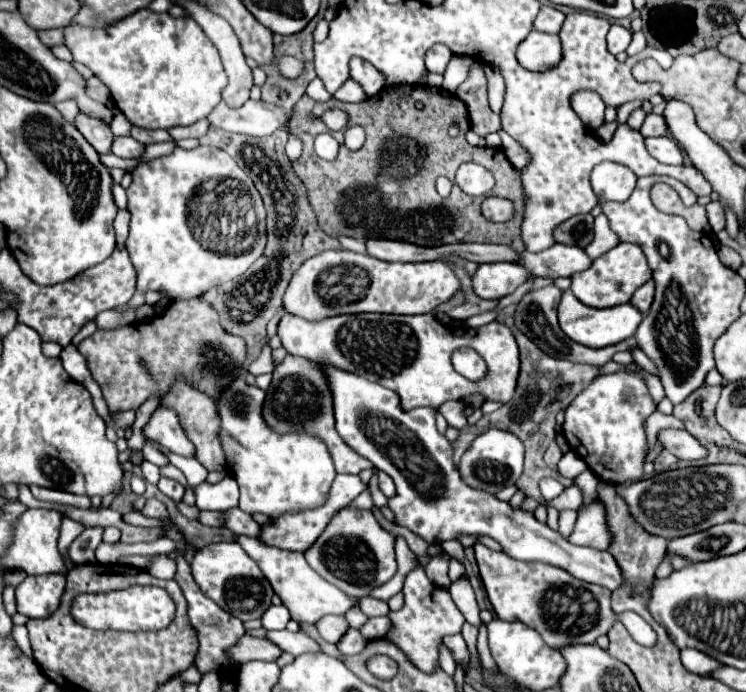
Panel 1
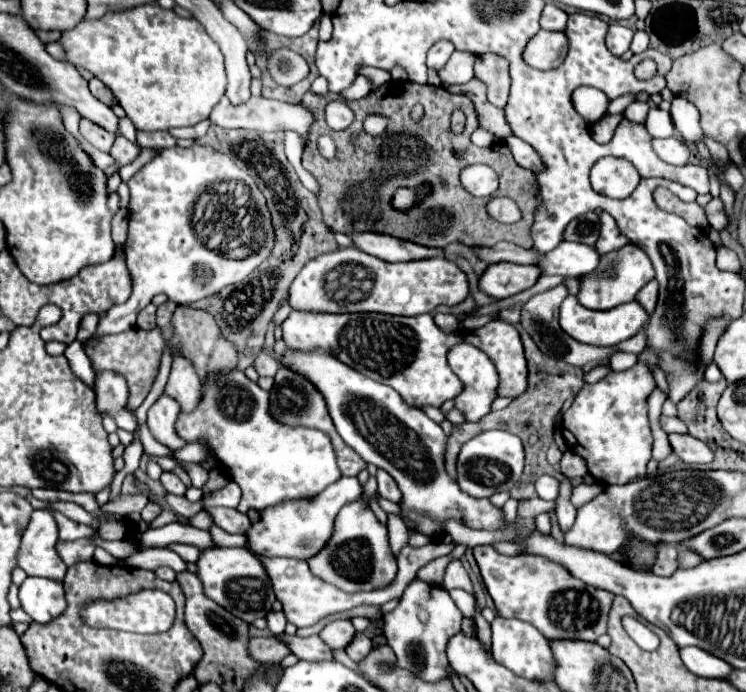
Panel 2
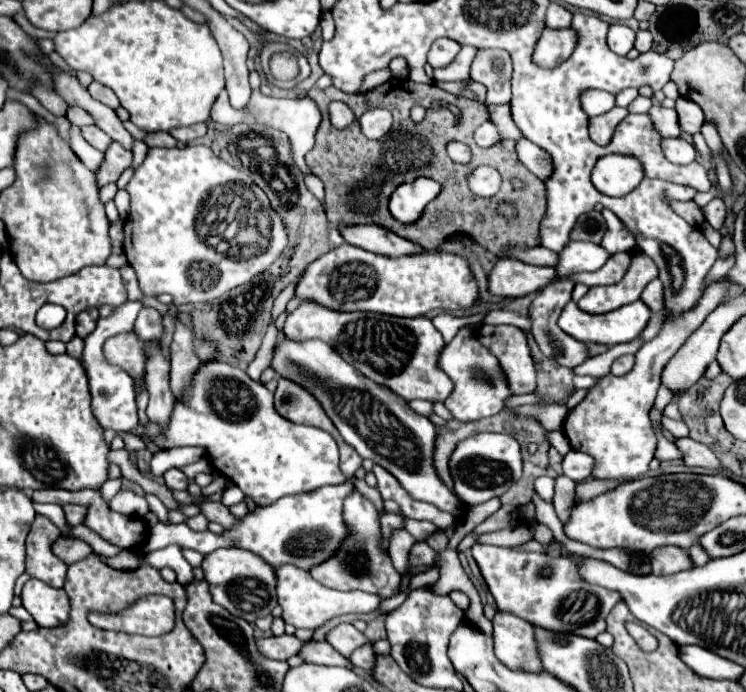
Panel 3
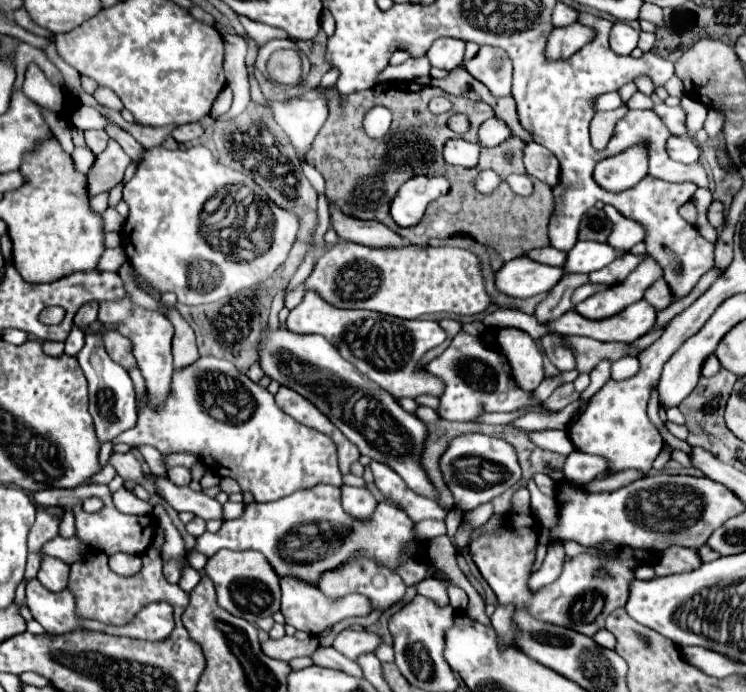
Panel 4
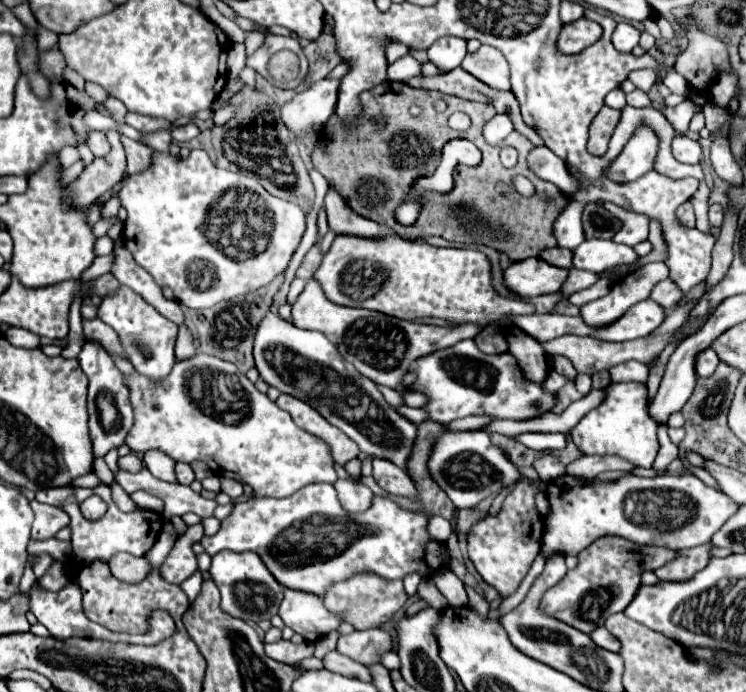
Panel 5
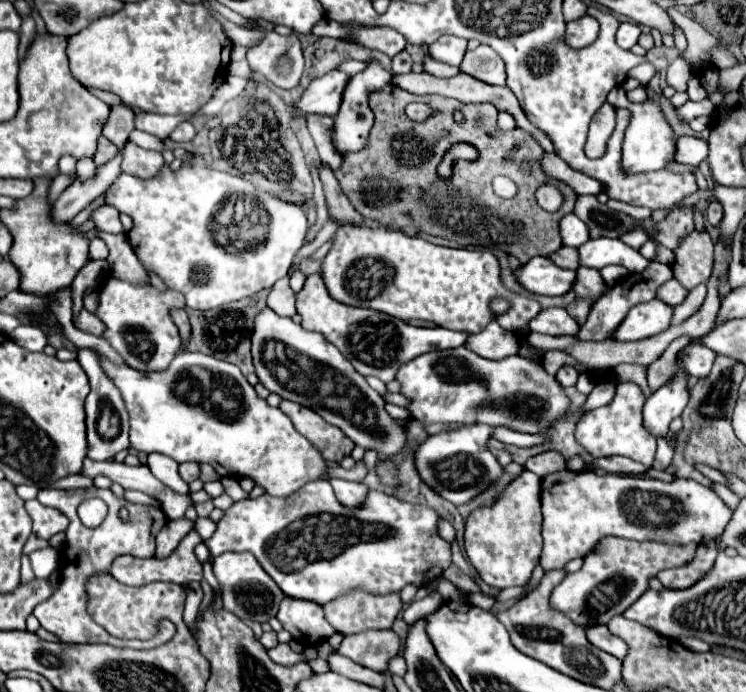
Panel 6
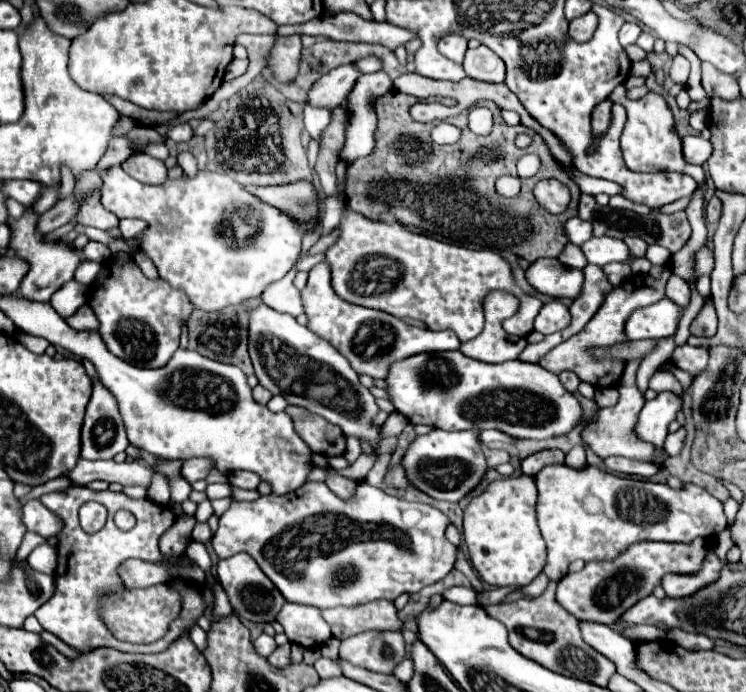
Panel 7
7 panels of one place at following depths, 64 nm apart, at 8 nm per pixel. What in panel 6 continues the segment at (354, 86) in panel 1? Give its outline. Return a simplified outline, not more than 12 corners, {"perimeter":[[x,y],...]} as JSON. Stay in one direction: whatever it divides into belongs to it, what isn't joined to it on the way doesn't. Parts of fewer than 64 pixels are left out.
{"perimeter":[[406,50],[392,59],[394,75],[412,72],[413,61]]}

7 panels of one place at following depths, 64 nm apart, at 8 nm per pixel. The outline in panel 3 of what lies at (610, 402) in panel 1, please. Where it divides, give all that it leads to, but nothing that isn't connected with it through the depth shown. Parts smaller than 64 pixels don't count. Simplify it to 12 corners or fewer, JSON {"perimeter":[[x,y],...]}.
{"perimeter":[[722,302],[662,326],[628,374],[604,376],[562,430],[594,458],[594,478],[646,476],[656,436],[648,410],[668,358]]}

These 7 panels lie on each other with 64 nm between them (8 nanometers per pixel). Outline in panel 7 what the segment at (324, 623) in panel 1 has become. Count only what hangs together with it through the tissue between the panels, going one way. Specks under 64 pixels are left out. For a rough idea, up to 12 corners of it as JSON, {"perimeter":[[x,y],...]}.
{"perimeter":[[364,632],[342,640],[340,658],[392,674],[404,660],[400,632]]}

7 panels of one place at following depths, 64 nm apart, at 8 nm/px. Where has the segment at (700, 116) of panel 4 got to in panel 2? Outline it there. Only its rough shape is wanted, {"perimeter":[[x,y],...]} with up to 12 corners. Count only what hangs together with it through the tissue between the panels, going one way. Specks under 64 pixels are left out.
{"perimeter":[[674,98],[670,116],[686,144],[704,142],[692,102]]}

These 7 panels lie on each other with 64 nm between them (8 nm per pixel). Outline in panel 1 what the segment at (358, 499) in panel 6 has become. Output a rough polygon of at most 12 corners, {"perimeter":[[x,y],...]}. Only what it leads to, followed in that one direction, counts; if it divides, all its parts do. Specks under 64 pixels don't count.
{"perimeter":[[340,510],[304,552],[338,588],[398,572],[372,510]]}

